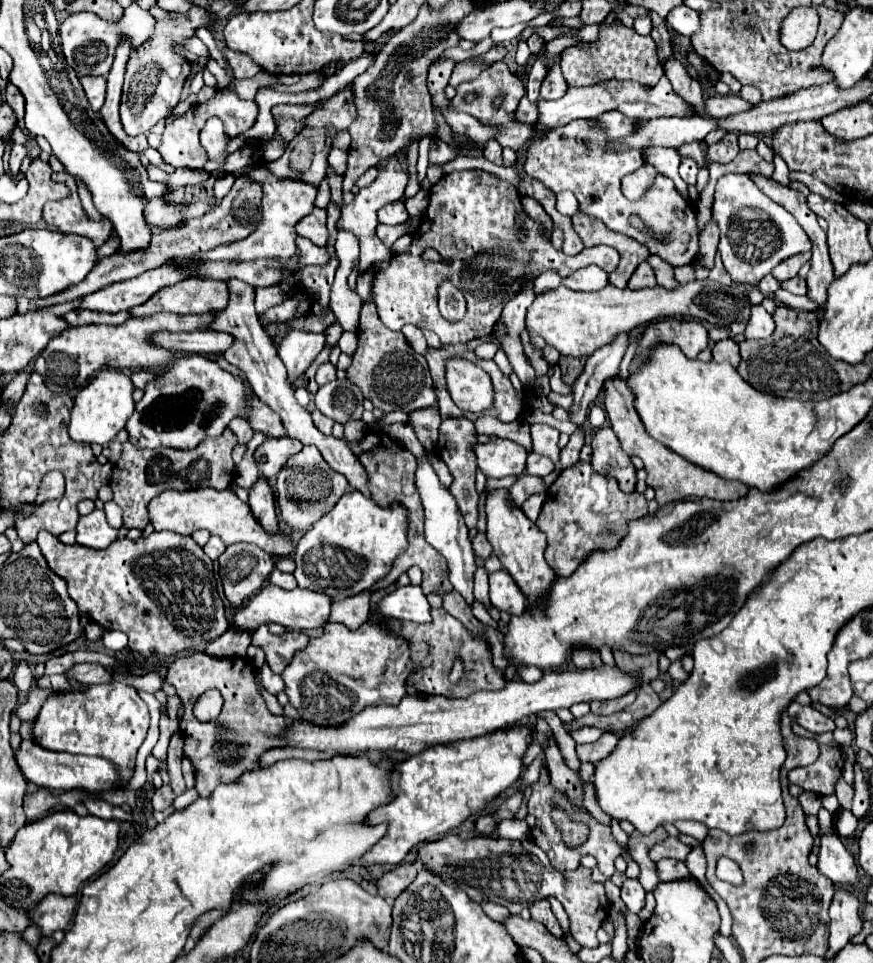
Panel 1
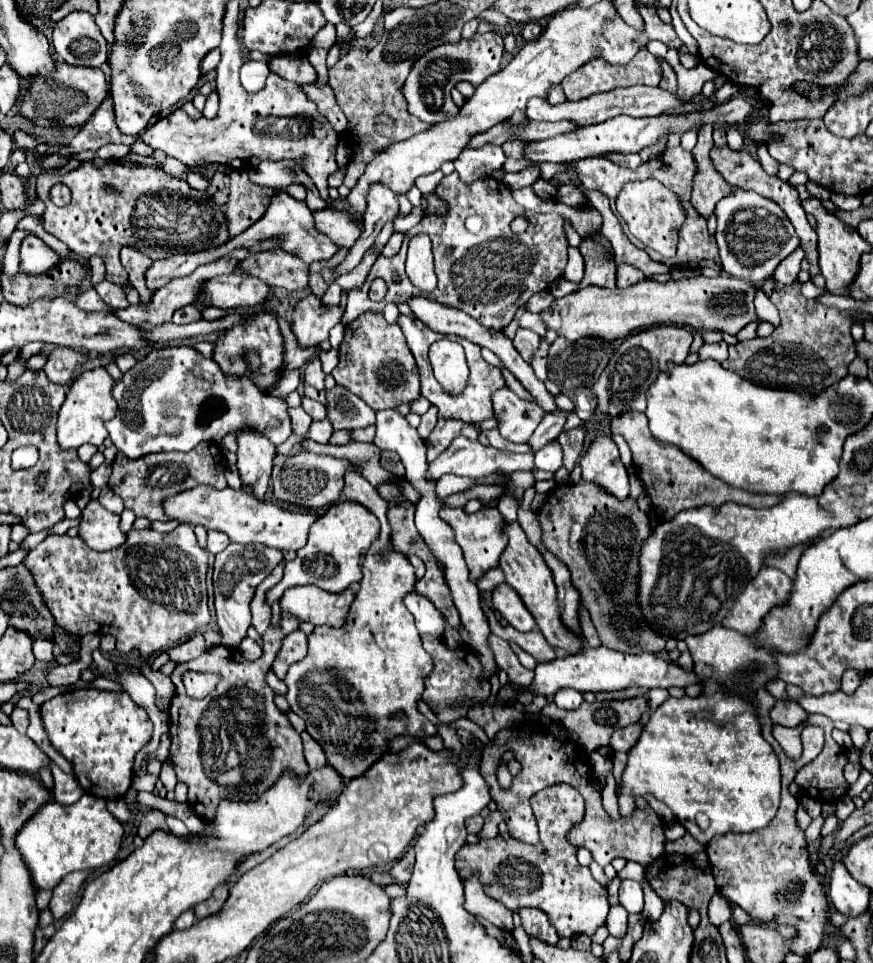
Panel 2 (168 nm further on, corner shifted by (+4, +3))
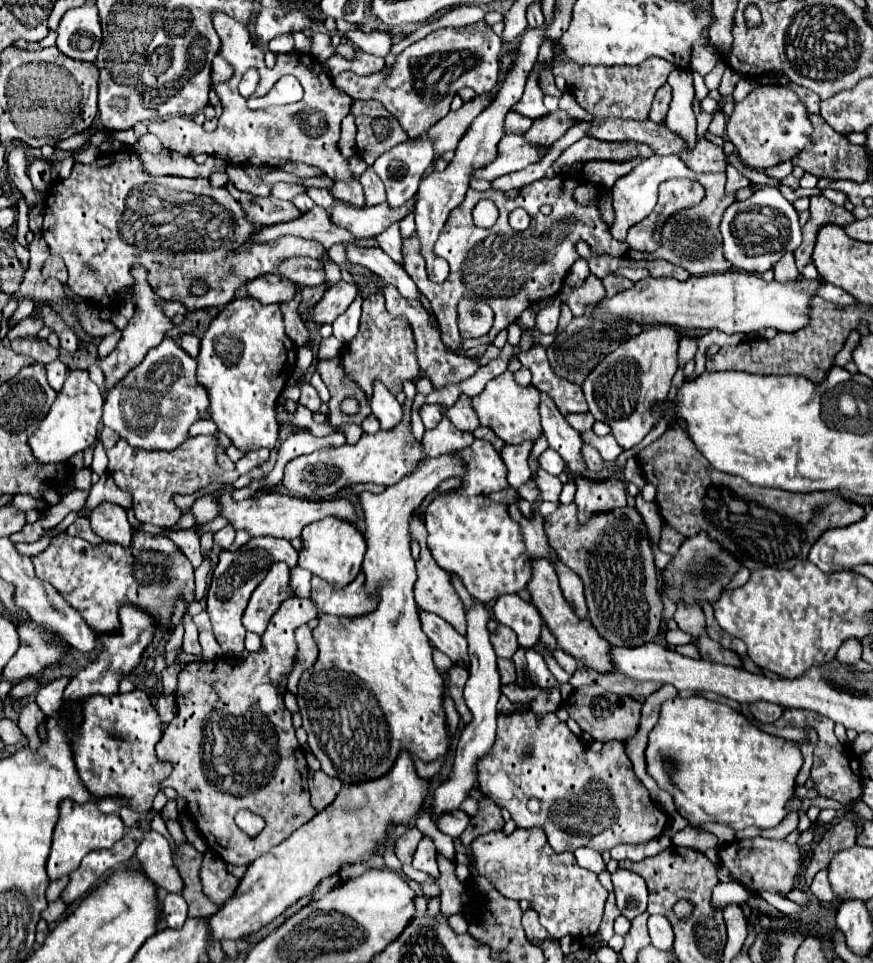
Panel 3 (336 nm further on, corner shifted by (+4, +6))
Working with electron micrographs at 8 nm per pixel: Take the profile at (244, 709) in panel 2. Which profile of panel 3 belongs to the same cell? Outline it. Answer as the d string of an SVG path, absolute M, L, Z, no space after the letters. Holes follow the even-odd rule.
M290 598L282 602L278 612L272 616L268 630L262 636L262 648L246 656L246 662L238 660L212 660L212 662L192 662L178 674L178 690L176 690L176 706L178 712L174 720L166 726L164 738L156 746L156 754L160 760L170 760L174 770L170 778L162 782L162 786L170 786L186 800L186 814L194 818L198 832L212 852L216 852L226 864L232 866L248 866L262 854L266 854L272 846L280 844L288 838L296 828L312 820L318 810L310 804L308 792L308 766L304 760L302 746L298 744L292 728L292 714L284 706L286 680L290 668L294 666L296 656L296 640L294 630L302 624L308 624L318 616L314 608L314 600ZM244 752L252 756L254 772L218 772L220 766L234 766L238 760L244 760ZM238 810L250 810L266 820L266 828L258 836L246 836L236 824L234 814Z

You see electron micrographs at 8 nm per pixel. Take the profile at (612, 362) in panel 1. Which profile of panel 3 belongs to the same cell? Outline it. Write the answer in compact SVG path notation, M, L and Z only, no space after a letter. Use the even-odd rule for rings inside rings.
M522 442L520 446L504 446L500 450L502 462L508 470L508 480L512 488L520 488L526 480L530 480L530 466L528 466L528 454L532 450L532 442Z

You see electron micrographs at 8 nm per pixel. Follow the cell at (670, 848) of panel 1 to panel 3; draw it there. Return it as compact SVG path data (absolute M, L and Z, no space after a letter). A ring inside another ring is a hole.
M686 826L684 830L680 830L672 842L676 846L688 846L688 848L694 848L698 852L706 852L708 848L716 848L718 846L718 838L710 832L704 832L704 830L698 830L698 828L692 828L692 826Z

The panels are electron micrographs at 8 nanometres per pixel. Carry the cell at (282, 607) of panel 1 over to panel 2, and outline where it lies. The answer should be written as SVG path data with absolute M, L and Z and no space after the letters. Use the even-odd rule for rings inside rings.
M302 585L286 589L280 599L280 609L294 615L298 621L342 627L352 601L354 593L350 589L342 593L326 593L314 585Z

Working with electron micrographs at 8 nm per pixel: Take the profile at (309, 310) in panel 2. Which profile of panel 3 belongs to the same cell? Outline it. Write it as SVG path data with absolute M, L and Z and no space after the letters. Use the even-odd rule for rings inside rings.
M340 280L338 284L330 286L322 300L314 306L314 322L316 324L326 324L332 322L334 318L338 318L342 312L346 312L346 308L354 302L354 298L358 296L358 286L356 282L346 282Z

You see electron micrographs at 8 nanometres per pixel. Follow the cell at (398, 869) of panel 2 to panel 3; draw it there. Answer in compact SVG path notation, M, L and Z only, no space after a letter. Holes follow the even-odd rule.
M410 826L410 828L404 828L404 832L398 836L396 840L396 856L402 864L410 864L412 862L412 856L414 856L414 850L418 846L418 842L422 840L422 832L416 828L416 826Z

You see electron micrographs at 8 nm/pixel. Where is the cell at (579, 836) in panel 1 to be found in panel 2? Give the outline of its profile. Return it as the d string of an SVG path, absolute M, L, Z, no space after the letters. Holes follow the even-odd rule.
M566 783L549 786L530 799L539 828L539 843L526 845L514 839L480 839L476 845L464 845L458 855L460 879L470 879L478 873L484 893L504 903L510 911L522 907L538 907L548 913L560 937L588 935L604 925L610 905L606 903L606 887L602 887L590 873L576 861L576 847L568 841L568 831L584 817L582 795Z

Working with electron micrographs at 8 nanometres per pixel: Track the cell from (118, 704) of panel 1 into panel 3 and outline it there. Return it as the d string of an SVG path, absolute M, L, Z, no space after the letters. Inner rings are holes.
M134 690L116 696L92 696L82 704L82 724L72 736L74 740L74 760L86 790L100 802L104 798L120 798L128 808L144 812L152 808L154 796L160 792L160 782L170 776L170 762L158 760L154 746L162 738L162 720L156 708L150 704L146 690Z

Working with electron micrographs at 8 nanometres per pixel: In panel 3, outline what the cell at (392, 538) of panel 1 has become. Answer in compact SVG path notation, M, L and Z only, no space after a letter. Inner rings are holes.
M324 518L312 522L302 530L302 548L298 564L310 570L314 576L324 578L334 588L344 588L354 580L354 574L360 572L364 554L366 554L366 542L354 524L336 518Z

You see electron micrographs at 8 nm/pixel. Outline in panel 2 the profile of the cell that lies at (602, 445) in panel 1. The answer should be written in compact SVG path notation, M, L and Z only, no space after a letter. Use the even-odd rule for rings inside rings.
M596 437L580 459L582 477L610 491L618 499L628 497L628 473L612 437Z

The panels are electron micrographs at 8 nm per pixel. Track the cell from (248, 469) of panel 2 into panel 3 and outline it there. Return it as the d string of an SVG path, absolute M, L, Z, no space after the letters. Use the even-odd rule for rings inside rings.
M250 296L226 304L200 338L198 382L210 396L210 416L244 454L252 446L274 446L278 440L274 406L296 368L296 350L284 332L280 306L264 306Z

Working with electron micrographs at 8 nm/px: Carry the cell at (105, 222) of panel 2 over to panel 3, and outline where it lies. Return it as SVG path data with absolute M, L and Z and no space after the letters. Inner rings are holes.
M116 150L112 158L100 156L92 166L74 164L72 174L50 188L42 236L50 254L64 260L68 268L68 288L74 296L98 308L116 308L118 292L134 284L130 268L140 264L148 270L148 280L160 298L182 302L188 312L194 312L230 302L248 280L274 272L282 260L294 256L322 260L326 254L316 240L296 236L258 242L250 250L238 252L238 248L254 236L256 226L250 224L246 212L228 190L204 186L200 194L178 192L170 188L166 180L168 178L148 176L134 152ZM142 190L146 190L146 194ZM130 192L132 238L122 238L120 224ZM198 276L210 286L206 296L200 298L188 292L192 280Z

